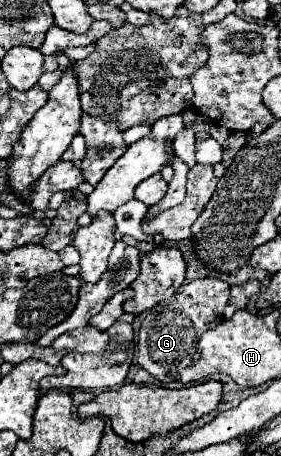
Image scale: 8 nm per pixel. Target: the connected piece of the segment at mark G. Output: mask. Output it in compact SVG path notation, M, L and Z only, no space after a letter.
M215 277L195 279L181 287L173 299L149 309L139 327L137 363L161 383L179 379L179 371L193 363L199 337L223 321L223 311L229 299L229 285Z

